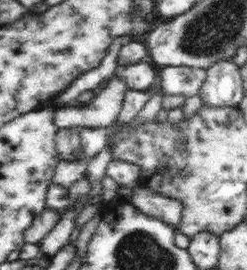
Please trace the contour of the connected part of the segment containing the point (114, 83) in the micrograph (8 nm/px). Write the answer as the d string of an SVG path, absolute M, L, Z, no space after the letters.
M112 77L88 103L52 106L52 124L60 130L107 127L120 112L127 89L119 78Z

